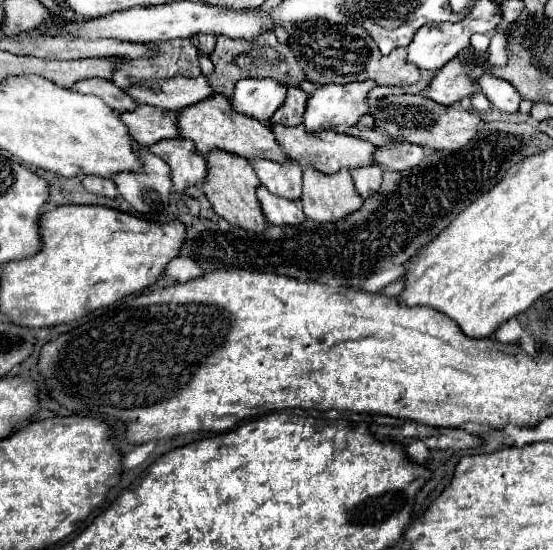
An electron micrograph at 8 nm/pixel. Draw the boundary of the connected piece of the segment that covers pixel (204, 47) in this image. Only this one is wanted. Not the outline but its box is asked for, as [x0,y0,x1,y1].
[199,35,215,57]

